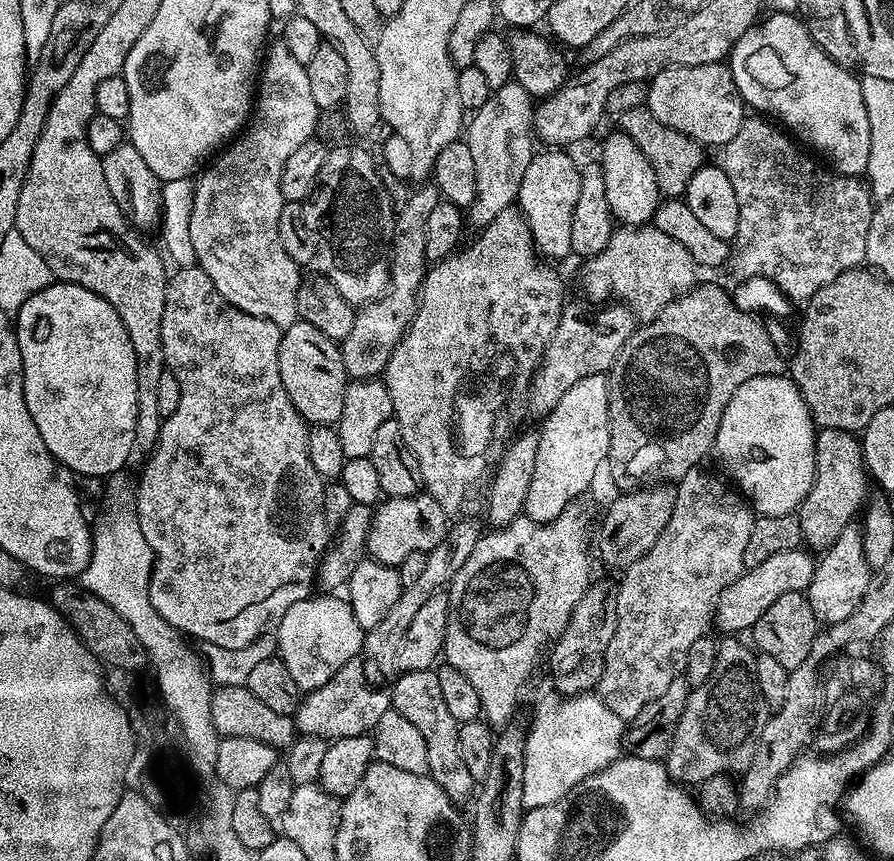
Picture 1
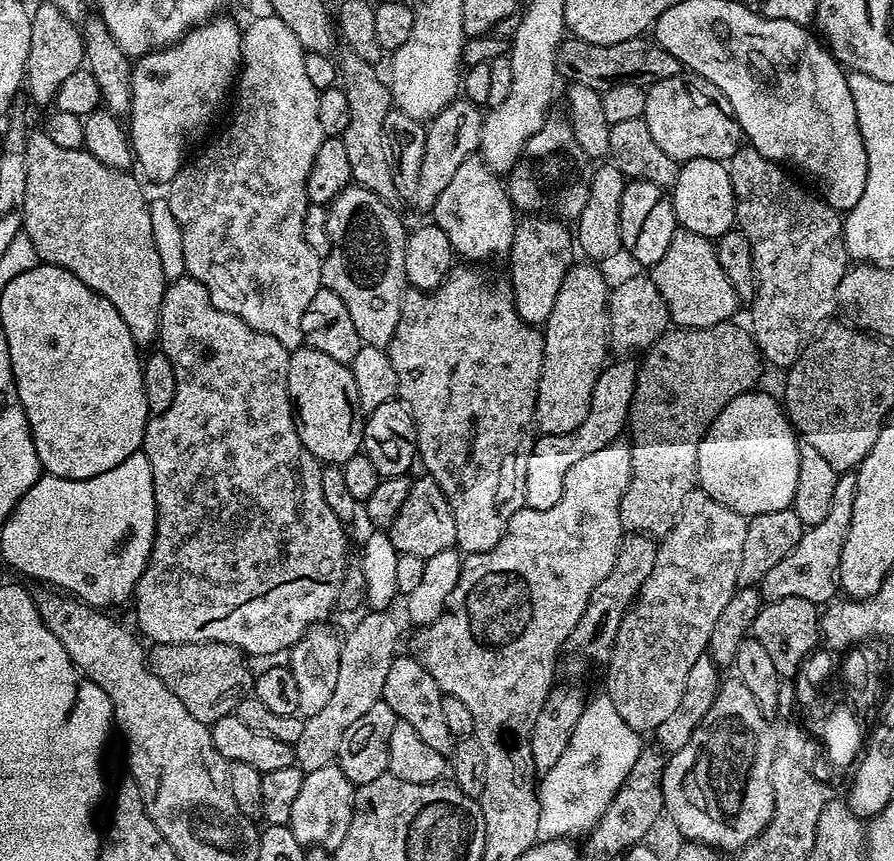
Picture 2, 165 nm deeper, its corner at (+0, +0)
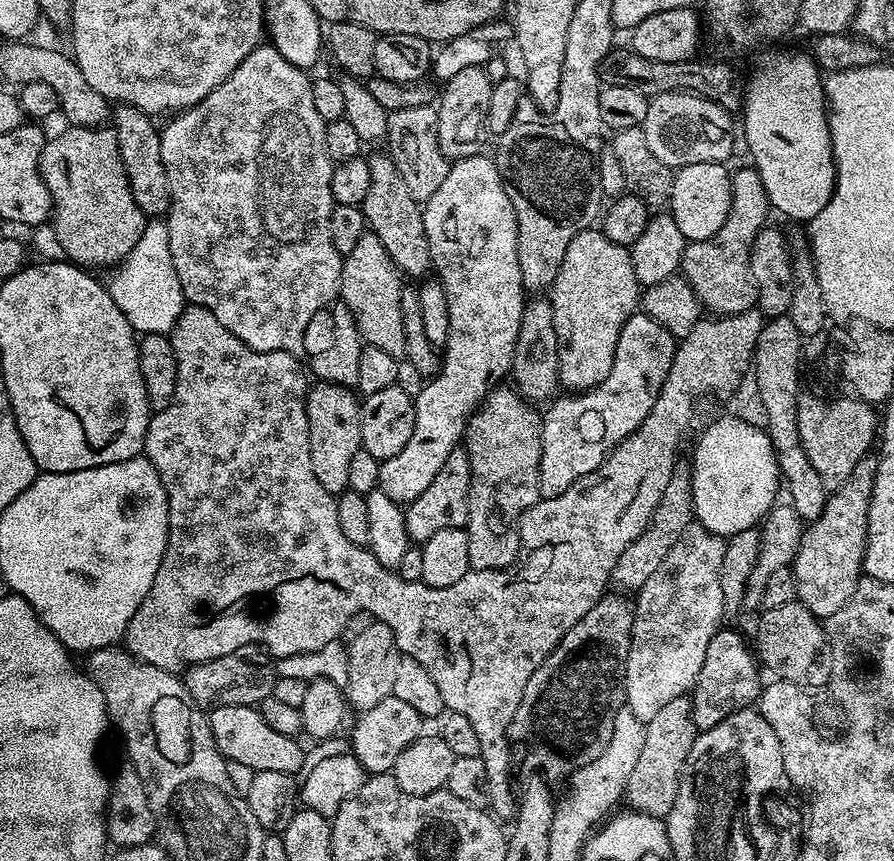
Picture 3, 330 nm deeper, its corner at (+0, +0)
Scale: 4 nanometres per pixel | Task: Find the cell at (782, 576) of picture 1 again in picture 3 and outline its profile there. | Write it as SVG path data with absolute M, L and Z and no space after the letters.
M866 455L858 466L854 466L854 474L842 482L837 492L829 495L820 517L805 527L791 570L796 579L796 600L807 606L817 618L838 614L862 578L873 475L873 457Z

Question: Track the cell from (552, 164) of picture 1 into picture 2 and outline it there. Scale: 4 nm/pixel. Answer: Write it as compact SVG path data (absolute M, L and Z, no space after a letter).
M528 214L517 223L512 251L507 253L506 260L512 263L512 301L528 324L543 326L550 318L558 290L562 290L562 282L574 263L572 248L574 252L574 236L569 225L551 214Z

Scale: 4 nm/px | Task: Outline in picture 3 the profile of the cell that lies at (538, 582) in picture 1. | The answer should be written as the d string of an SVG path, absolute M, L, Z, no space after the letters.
M193 304L185 307L183 314L178 318L176 325L172 327L170 339L174 346L174 358L178 362L178 382L174 386L174 398L170 406L161 412L152 412L146 438L144 439L143 455L153 464L161 478L162 486L165 488L168 499L168 541L162 558L162 566L158 566L158 574L154 574L154 586L150 586L150 594L142 598L142 606L134 610L134 618L130 618L128 628L124 631L123 647L127 648L132 655L140 660L150 662L152 666L158 666L167 672L183 673L194 664L201 664L214 658L222 658L234 650L238 650L247 644L263 646L273 657L288 656L294 654L306 654L308 651L322 649L331 640L341 639L341 632L346 622L349 621L358 611L369 611L376 622L390 626L397 645L405 656L414 658L422 667L430 673L438 685L438 691L442 693L442 702L449 712L462 714L474 725L478 733L478 746L482 762L486 762L486 778L490 781L490 794L488 795L488 808L491 815L497 818L503 816L511 817L515 813L518 803L514 792L508 787L512 784L512 756L513 749L508 743L508 727L514 718L514 710L518 710L518 702L522 702L522 694L526 690L526 682L530 682L530 674L542 666L542 662L549 654L558 647L562 638L590 611L590 606L597 604L606 594L604 587L609 587L612 579L612 571L622 558L622 550L630 546L644 533L646 526L652 520L654 510L662 498L662 490L666 490L670 478L674 474L680 452L680 443L692 432L704 403L711 396L727 397L735 391L739 383L749 375L750 365L754 360L758 334L764 328L765 317L759 311L753 310L743 312L737 316L716 316L715 318L701 318L679 341L676 353L672 359L672 365L668 371L666 382L642 426L634 430L625 440L612 449L610 455L599 464L593 472L578 478L574 486L570 486L562 494L557 496L545 496L540 499L530 510L524 512L523 523L526 525L526 556L528 561L524 565L513 567L511 570L499 568L498 570L469 570L454 586L442 586L435 588L425 584L423 580L404 580L393 569L382 566L378 558L368 551L363 544L355 544L348 541L338 527L338 510L336 509L336 497L331 496L322 485L318 483L318 477L314 475L314 469L310 466L310 426L306 418L306 398L310 387L309 377L306 375L306 368L297 357L285 352L259 352L250 346L246 346L210 310Z

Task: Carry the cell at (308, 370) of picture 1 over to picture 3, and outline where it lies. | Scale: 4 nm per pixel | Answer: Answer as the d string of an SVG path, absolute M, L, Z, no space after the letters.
M316 382L308 389L306 418L310 426L310 466L322 490L334 497L349 491L350 462L361 448L360 405L357 393L343 384Z

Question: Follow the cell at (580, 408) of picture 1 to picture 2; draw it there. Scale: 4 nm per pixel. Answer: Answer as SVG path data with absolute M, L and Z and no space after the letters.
M628 358L617 360L620 360L617 364L615 362L609 363L604 371L601 372L598 382L594 386L592 405L586 414L586 422L582 422L582 426L578 426L578 430L561 436L541 435L533 443L530 462L526 462L526 494L524 495L524 502L527 507L534 510L550 510L550 506L554 506L562 498L562 490L564 489L566 474L570 471L570 466L574 466L574 462L579 462L581 458L586 458L586 454L594 454L594 450L602 450L602 446L612 443L623 433L620 431L625 431L628 422L628 411L632 405L632 395L636 385L637 365L635 363L631 364L628 361L631 359Z

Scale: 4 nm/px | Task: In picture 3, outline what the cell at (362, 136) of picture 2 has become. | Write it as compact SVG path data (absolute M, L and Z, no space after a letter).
M383 151L380 152L367 157L370 166L370 190L366 193L362 205L365 225L378 238L378 242L386 246L386 252L390 254L390 258L394 258L405 277L427 277L432 268L432 259L421 205L410 194L402 174L398 174L398 166L394 166L392 157Z

